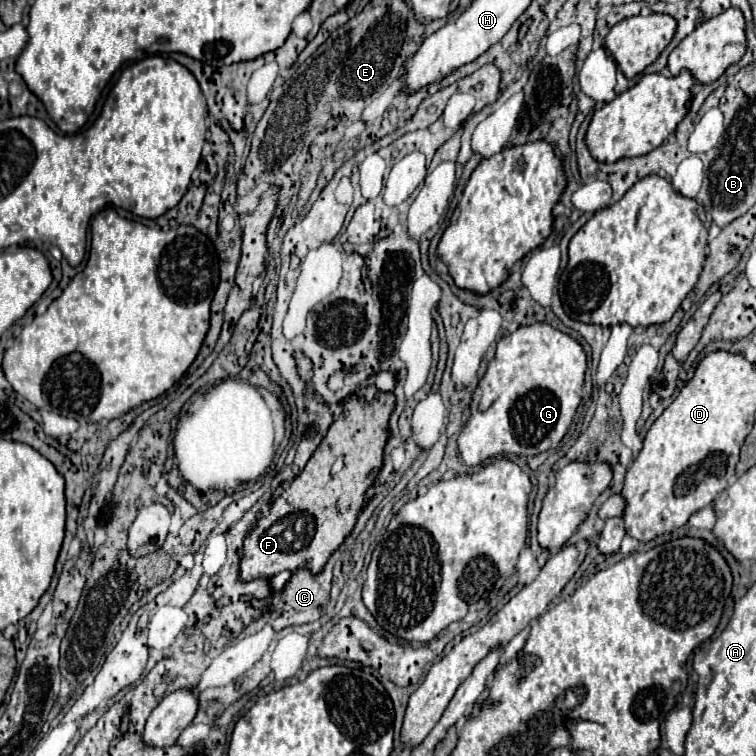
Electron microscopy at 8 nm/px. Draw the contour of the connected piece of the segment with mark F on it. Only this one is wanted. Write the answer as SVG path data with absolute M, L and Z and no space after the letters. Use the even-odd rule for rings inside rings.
M366 386L354 396L354 402L344 404L342 416L332 422L304 470L272 502L268 514L256 520L244 538L244 554L240 558L240 578L244 582L256 578L270 580L282 570L294 572L306 568L312 574L324 570L332 552L352 532L358 512L364 506L364 492L374 484L382 468L394 402L392 392L378 392L376 386ZM340 456L344 458L344 468L336 476L330 476L330 468Z

